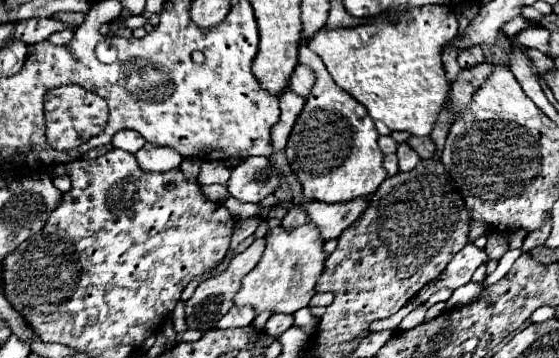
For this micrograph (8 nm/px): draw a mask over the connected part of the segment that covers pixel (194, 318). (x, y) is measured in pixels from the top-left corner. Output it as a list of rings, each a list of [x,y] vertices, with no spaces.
[[[265,237],[255,239],[243,253],[239,253],[239,255],[235,255],[231,259],[229,267],[223,273],[219,273],[215,277],[209,277],[209,279],[203,279],[199,283],[199,287],[193,293],[193,297],[185,303],[185,317],[187,317],[189,329],[209,331],[209,329],[215,329],[217,327],[217,321],[233,307],[233,297],[241,289],[241,279],[253,269],[253,265],[259,263],[259,259],[261,259],[261,255],[265,251],[265,245],[267,245],[267,239]]]

